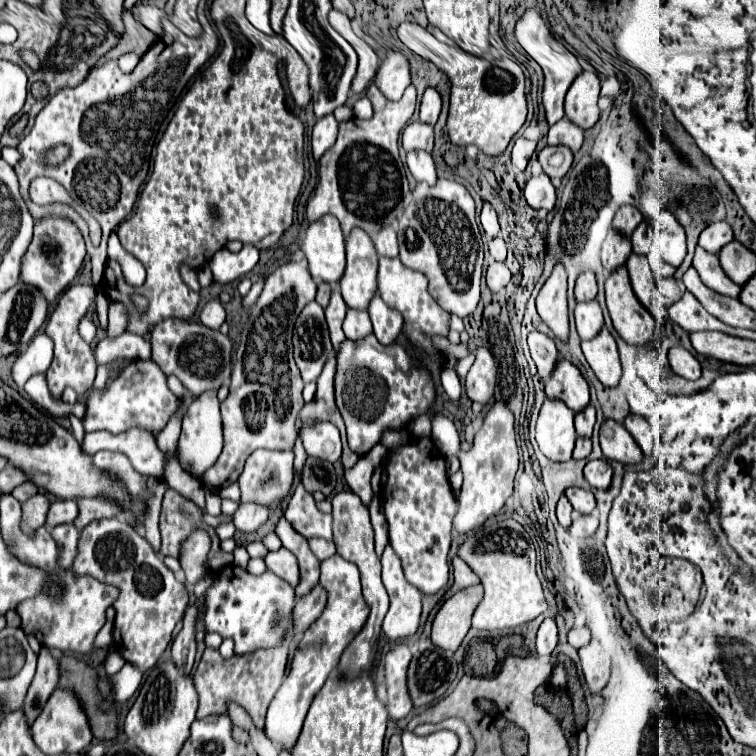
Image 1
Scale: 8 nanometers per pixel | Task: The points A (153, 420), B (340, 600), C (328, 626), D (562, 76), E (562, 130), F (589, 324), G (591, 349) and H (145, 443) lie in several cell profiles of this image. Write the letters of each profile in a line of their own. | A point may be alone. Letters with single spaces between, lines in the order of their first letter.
A
B C
D
E
F
G
H

